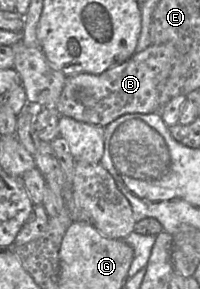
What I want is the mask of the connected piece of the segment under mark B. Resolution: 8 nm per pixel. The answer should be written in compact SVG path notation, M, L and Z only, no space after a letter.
M151 44L127 61L101 74L79 73L67 77L55 109L61 117L104 127L124 114L160 111L160 84L170 74L179 54L174 44Z

